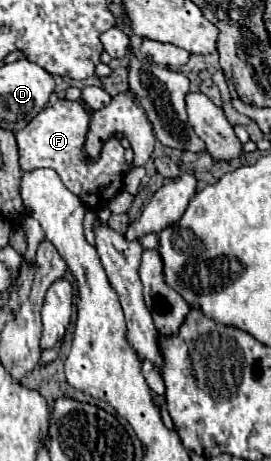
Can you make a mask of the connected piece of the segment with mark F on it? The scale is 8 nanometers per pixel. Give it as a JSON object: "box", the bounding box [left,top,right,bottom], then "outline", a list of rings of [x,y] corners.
{"box":[16,100,130,210],"outline":[[[58,100],[52,106],[46,106],[38,112],[26,128],[16,134],[18,152],[20,152],[20,166],[24,172],[32,172],[36,168],[52,168],[58,172],[64,186],[76,194],[88,210],[100,210],[110,204],[124,188],[124,178],[130,172],[130,164],[124,158],[124,148],[118,138],[110,138],[104,144],[104,152],[96,162],[90,162],[84,154],[84,140],[88,134],[88,120],[90,114],[82,102],[68,102]]]}

